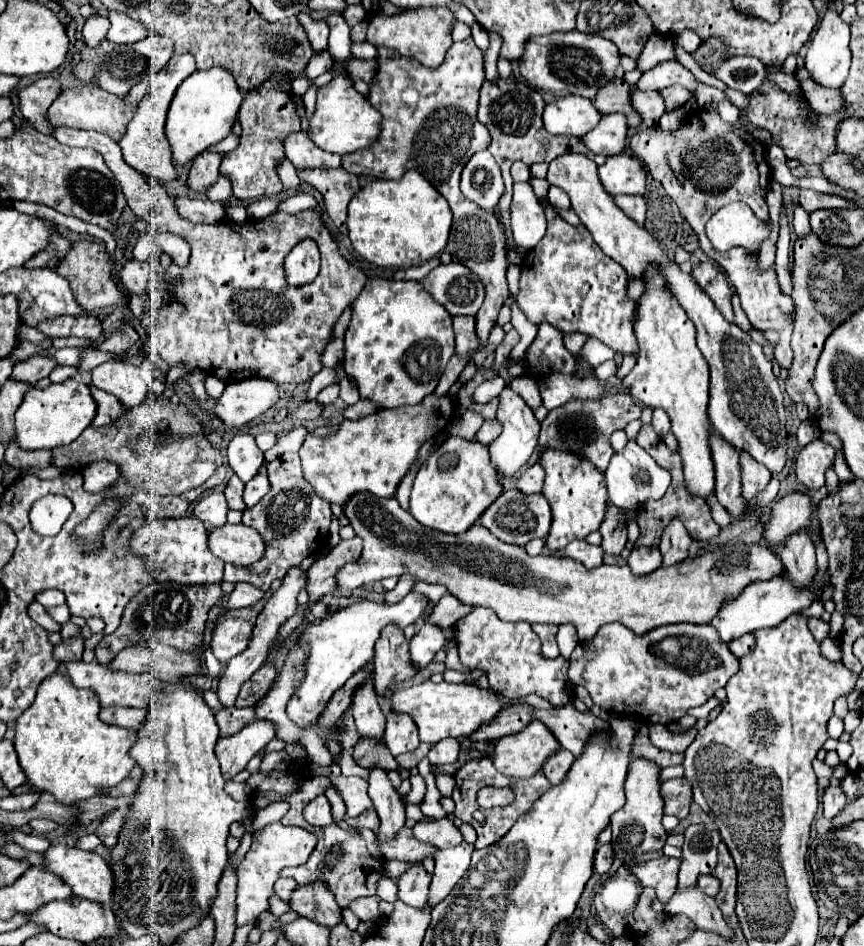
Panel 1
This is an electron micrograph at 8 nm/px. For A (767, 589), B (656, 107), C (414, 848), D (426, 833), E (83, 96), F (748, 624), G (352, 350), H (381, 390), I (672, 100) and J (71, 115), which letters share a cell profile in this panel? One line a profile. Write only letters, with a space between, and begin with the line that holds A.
A F
B
C
D
E J
G H
I

